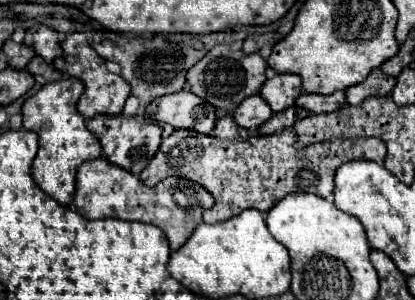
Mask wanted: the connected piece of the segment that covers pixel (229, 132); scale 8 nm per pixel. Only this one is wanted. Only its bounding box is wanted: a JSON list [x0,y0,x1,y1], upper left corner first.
[214,114,240,140]

